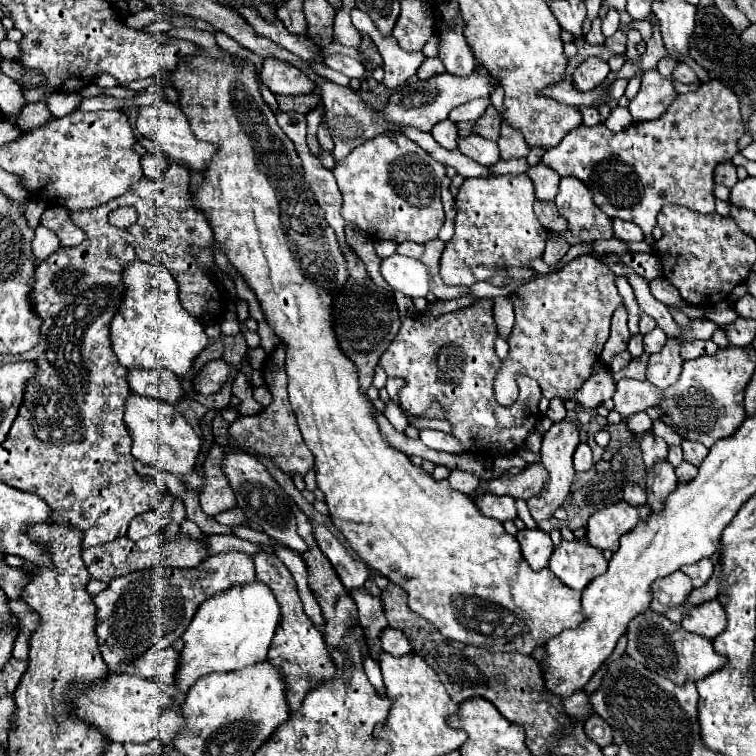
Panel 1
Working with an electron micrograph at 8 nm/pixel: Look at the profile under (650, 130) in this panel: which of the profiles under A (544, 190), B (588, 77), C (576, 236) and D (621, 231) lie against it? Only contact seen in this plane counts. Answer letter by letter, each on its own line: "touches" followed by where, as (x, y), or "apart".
A: touches (551, 168)
B: apart
C: touches (591, 193)
D: touches (632, 221)

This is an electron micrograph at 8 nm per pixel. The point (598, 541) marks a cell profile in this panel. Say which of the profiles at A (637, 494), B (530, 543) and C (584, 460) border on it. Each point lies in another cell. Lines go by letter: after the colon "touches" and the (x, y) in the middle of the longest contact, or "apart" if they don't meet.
A: touches (633, 505)
B: apart
C: apart

